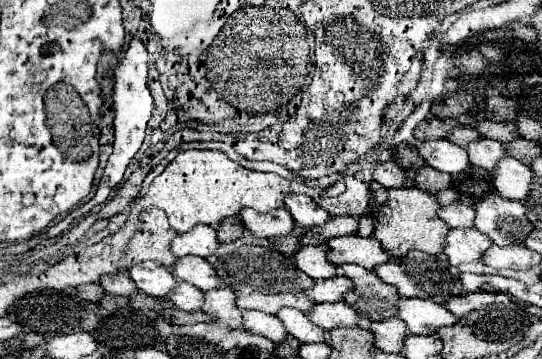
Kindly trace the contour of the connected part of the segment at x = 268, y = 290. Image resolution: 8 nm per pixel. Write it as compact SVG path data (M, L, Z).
M245 231L245 235L237 241L237 251L215 259L213 267L221 283L235 293L235 303L239 309L255 309L275 315L283 307L293 307L303 313L313 307L313 303L303 293L305 287L313 285L313 279L303 271L297 271L293 259L279 253L271 239L257 239Z

